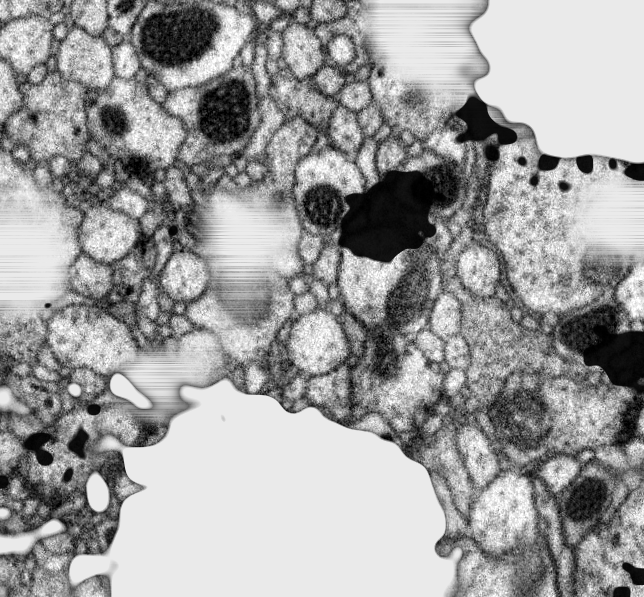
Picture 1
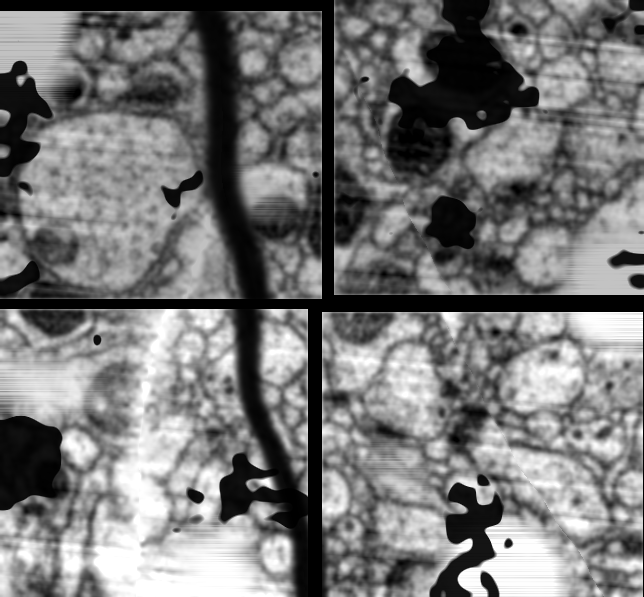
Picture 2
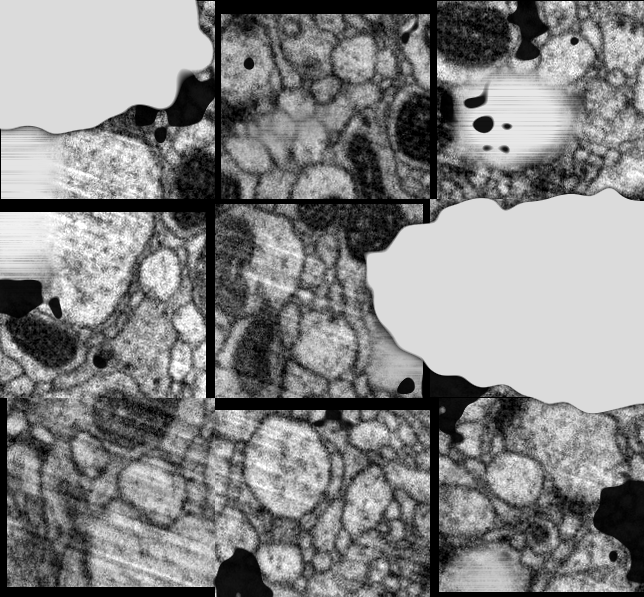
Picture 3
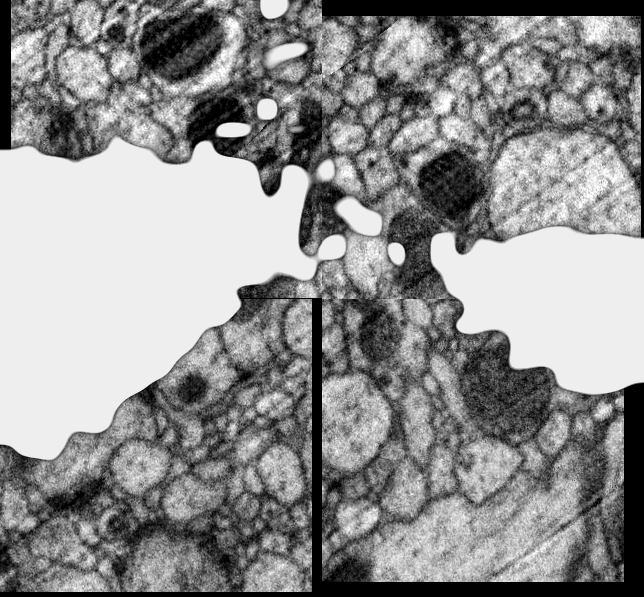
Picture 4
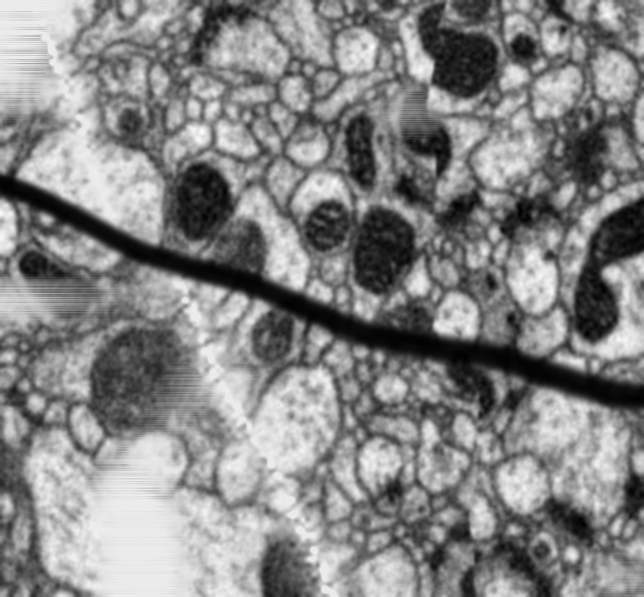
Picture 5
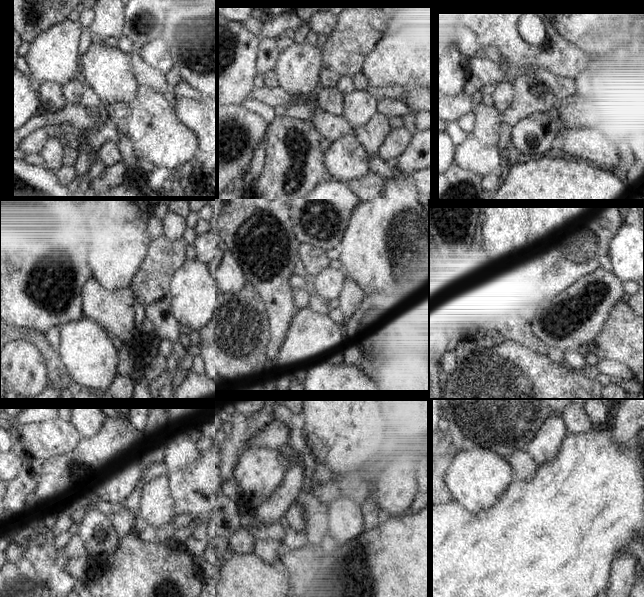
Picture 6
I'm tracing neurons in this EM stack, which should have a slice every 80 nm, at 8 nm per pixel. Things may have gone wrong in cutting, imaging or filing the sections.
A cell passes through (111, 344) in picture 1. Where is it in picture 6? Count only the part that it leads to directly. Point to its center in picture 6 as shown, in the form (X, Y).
(89, 356)

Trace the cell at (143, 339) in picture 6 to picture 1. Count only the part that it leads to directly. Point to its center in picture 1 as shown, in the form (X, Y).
(89, 277)

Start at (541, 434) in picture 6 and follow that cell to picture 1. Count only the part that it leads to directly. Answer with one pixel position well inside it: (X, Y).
(558, 472)

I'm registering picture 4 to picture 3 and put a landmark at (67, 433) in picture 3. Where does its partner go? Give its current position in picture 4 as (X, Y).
(577, 415)

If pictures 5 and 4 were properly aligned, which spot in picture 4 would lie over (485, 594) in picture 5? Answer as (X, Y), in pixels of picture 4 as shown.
(170, 570)

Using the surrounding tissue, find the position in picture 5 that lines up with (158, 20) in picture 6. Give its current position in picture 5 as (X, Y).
(506, 40)

